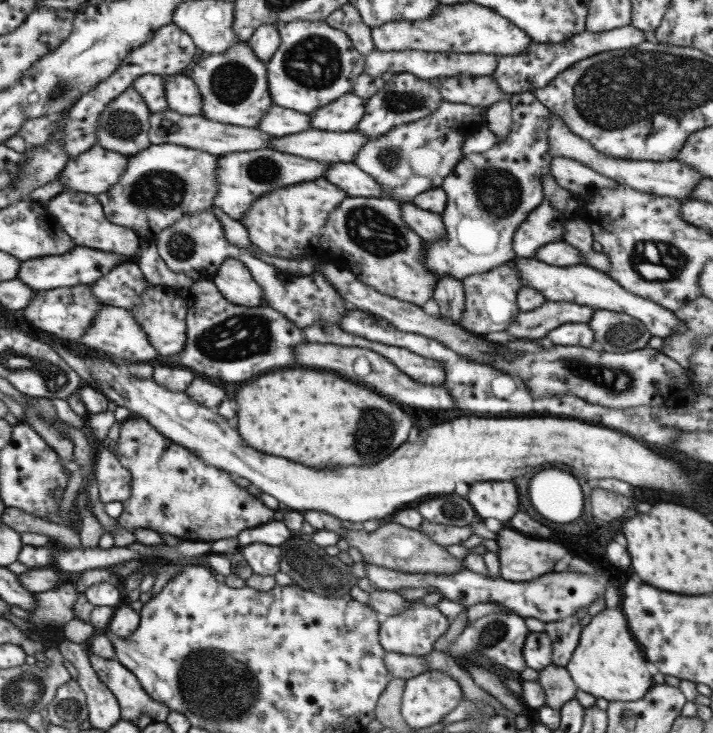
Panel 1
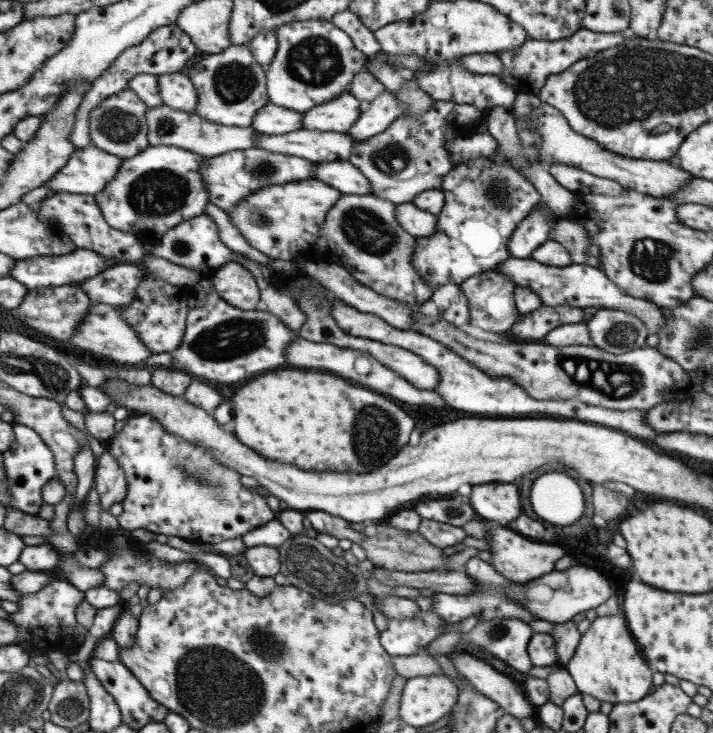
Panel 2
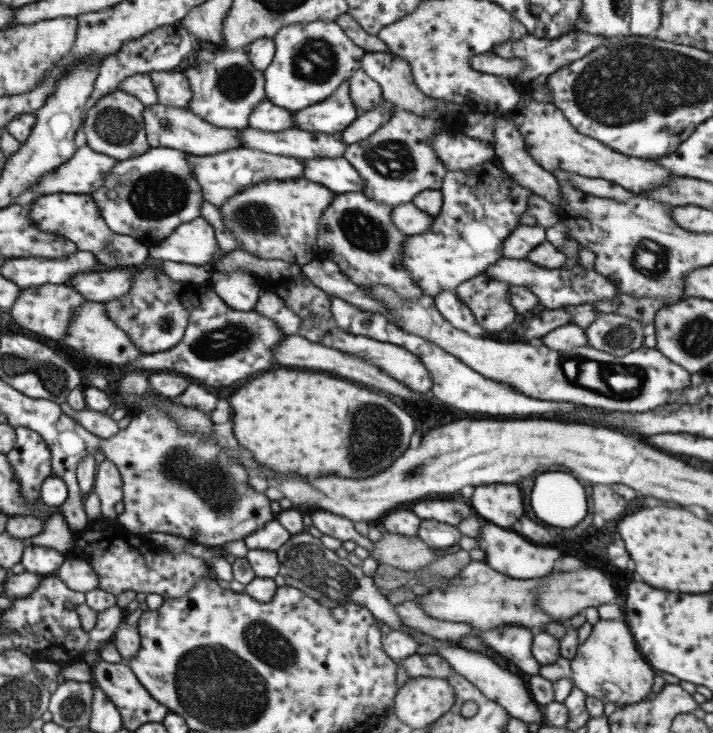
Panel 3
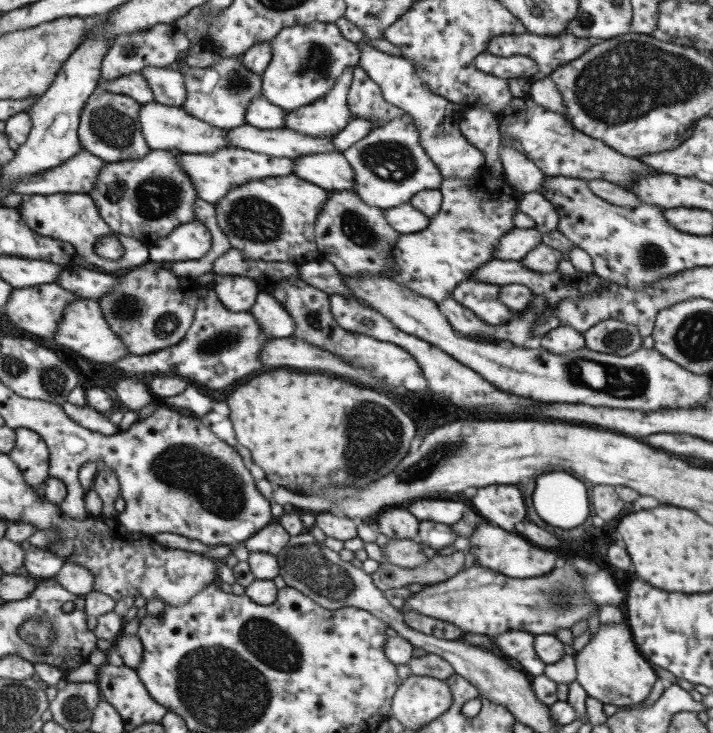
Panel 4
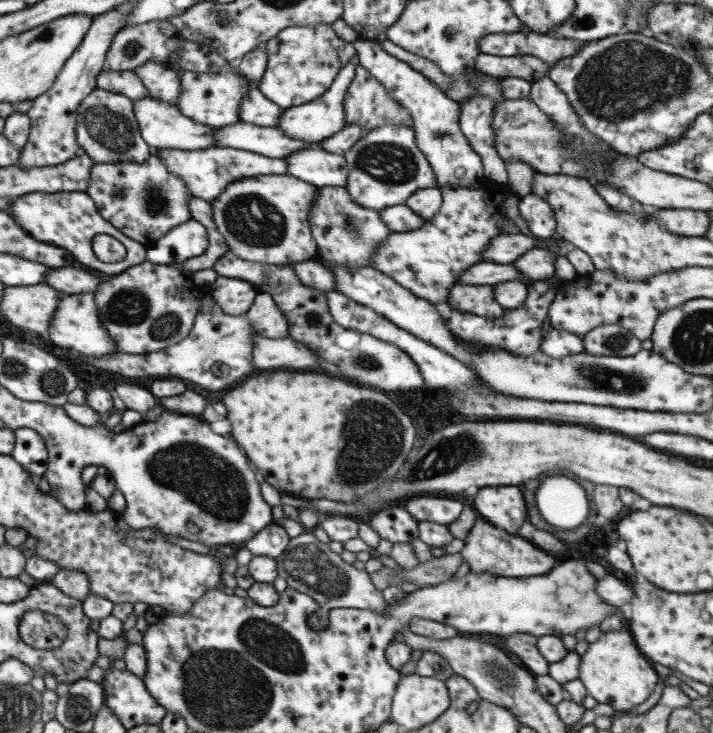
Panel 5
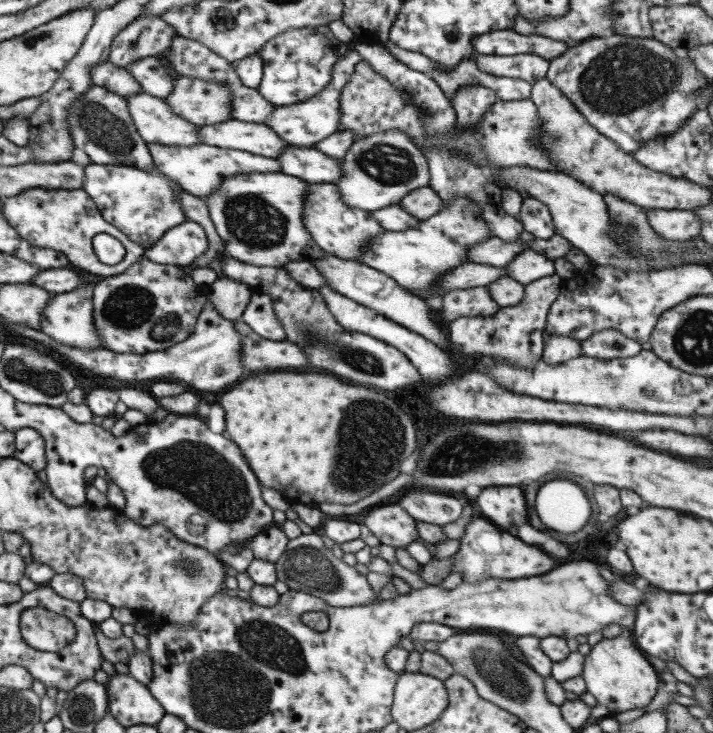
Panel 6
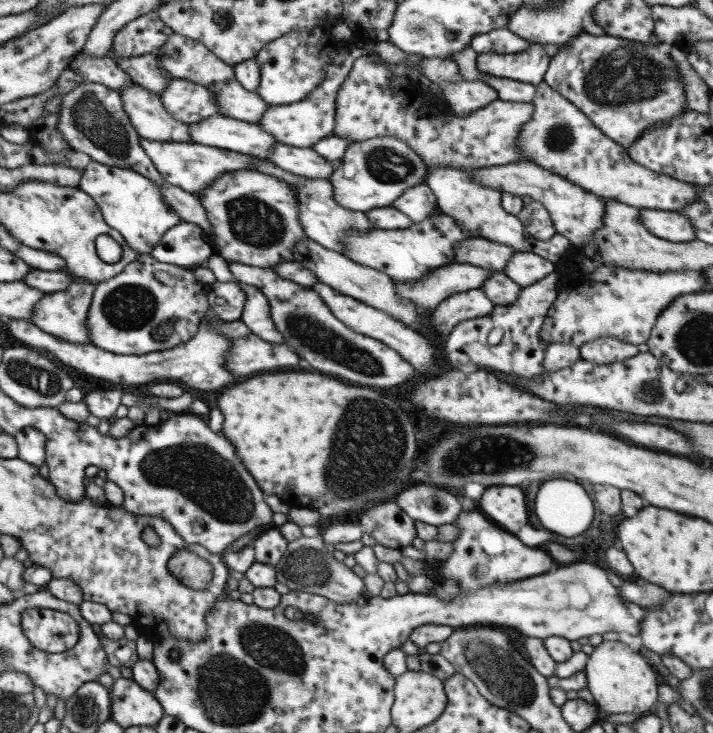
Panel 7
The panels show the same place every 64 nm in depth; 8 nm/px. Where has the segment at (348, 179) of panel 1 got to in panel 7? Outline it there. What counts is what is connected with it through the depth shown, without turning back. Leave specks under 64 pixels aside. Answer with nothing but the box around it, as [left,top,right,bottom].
[268,142,338,180]

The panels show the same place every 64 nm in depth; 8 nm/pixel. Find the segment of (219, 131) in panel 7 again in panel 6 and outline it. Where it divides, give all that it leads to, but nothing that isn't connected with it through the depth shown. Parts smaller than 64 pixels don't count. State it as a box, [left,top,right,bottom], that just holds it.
[200,118,288,159]

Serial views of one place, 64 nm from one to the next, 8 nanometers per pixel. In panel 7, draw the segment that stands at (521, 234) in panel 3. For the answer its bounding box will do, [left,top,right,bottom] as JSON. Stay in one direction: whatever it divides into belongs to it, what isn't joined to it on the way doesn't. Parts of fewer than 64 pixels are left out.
[454,236,516,272]

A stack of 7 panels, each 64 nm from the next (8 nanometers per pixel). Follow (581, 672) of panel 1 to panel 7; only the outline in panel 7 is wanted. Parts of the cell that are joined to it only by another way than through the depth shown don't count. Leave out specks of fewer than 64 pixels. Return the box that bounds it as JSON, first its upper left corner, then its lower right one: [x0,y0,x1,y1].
[584,642,662,716]

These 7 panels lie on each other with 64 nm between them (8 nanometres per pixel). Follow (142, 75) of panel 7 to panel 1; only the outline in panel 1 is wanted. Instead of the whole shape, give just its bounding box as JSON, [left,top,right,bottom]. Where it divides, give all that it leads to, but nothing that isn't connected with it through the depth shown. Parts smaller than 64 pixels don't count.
[166,74,202,116]

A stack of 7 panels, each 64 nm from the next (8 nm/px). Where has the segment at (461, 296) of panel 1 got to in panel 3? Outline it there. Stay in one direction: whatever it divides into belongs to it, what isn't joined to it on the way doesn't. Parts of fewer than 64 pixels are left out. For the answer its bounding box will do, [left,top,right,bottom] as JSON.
[433,289,476,331]

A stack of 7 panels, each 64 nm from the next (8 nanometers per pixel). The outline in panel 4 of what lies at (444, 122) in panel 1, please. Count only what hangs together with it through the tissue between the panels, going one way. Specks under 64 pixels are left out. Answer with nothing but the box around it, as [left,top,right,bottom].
[342,113,442,209]

